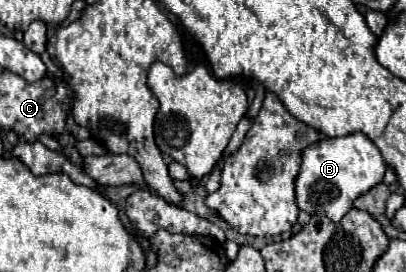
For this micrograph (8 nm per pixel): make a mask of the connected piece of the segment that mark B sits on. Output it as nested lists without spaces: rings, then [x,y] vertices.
[[[363,133],[347,137],[323,137],[319,143],[303,151],[303,165],[295,179],[295,193],[299,209],[307,213],[325,213],[331,221],[339,223],[347,209],[353,207],[355,197],[367,193],[367,189],[383,183],[387,163],[379,149]]]

